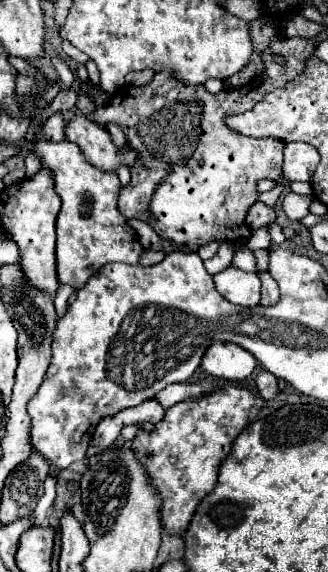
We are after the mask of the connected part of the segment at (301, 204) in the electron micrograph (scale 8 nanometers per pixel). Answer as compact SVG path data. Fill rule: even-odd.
M288 193L282 201L282 211L288 219L302 219L306 217L310 211L310 201L312 197L310 195L296 195L296 193Z

